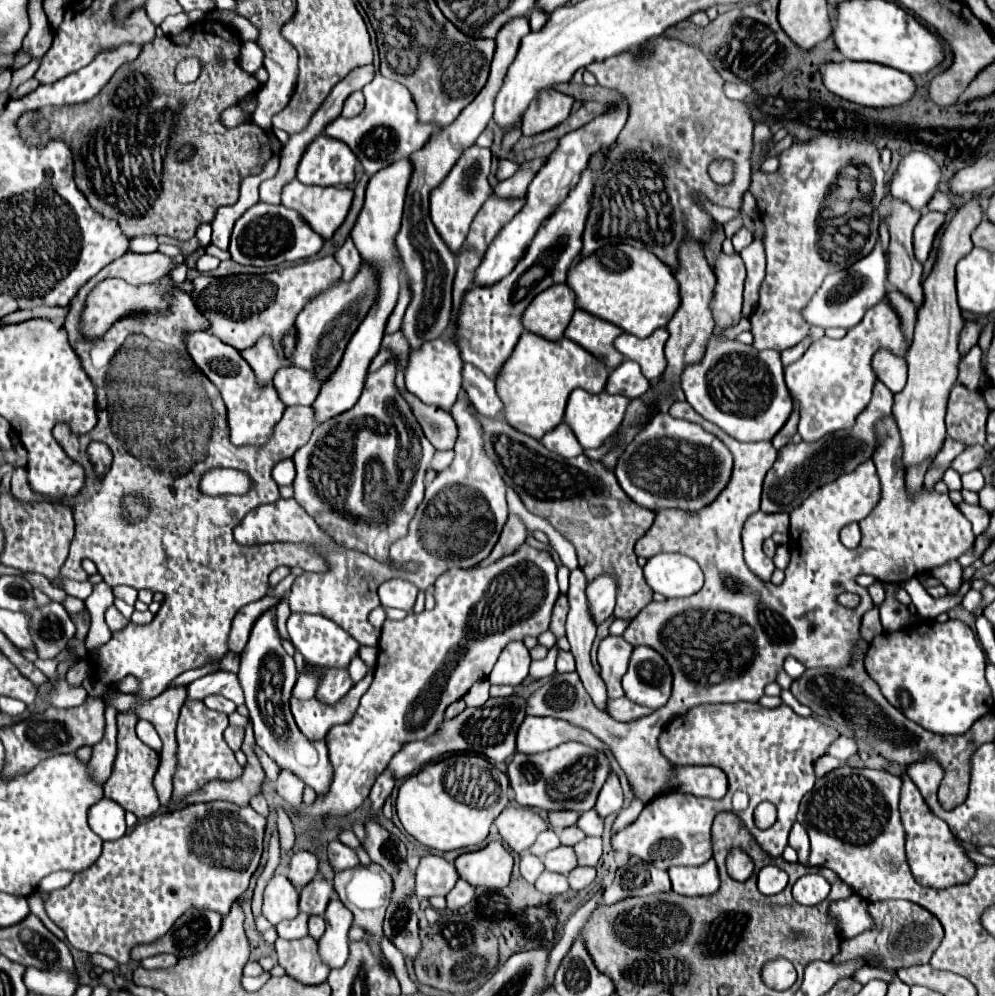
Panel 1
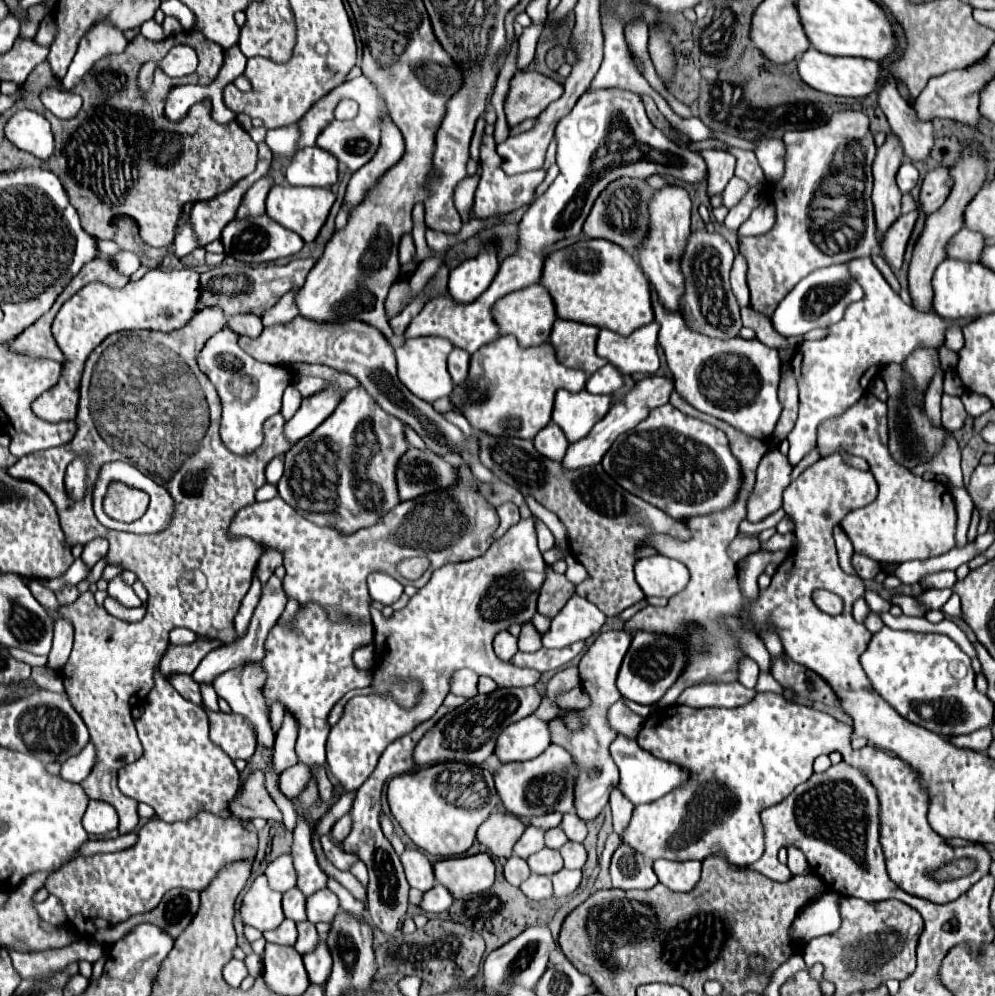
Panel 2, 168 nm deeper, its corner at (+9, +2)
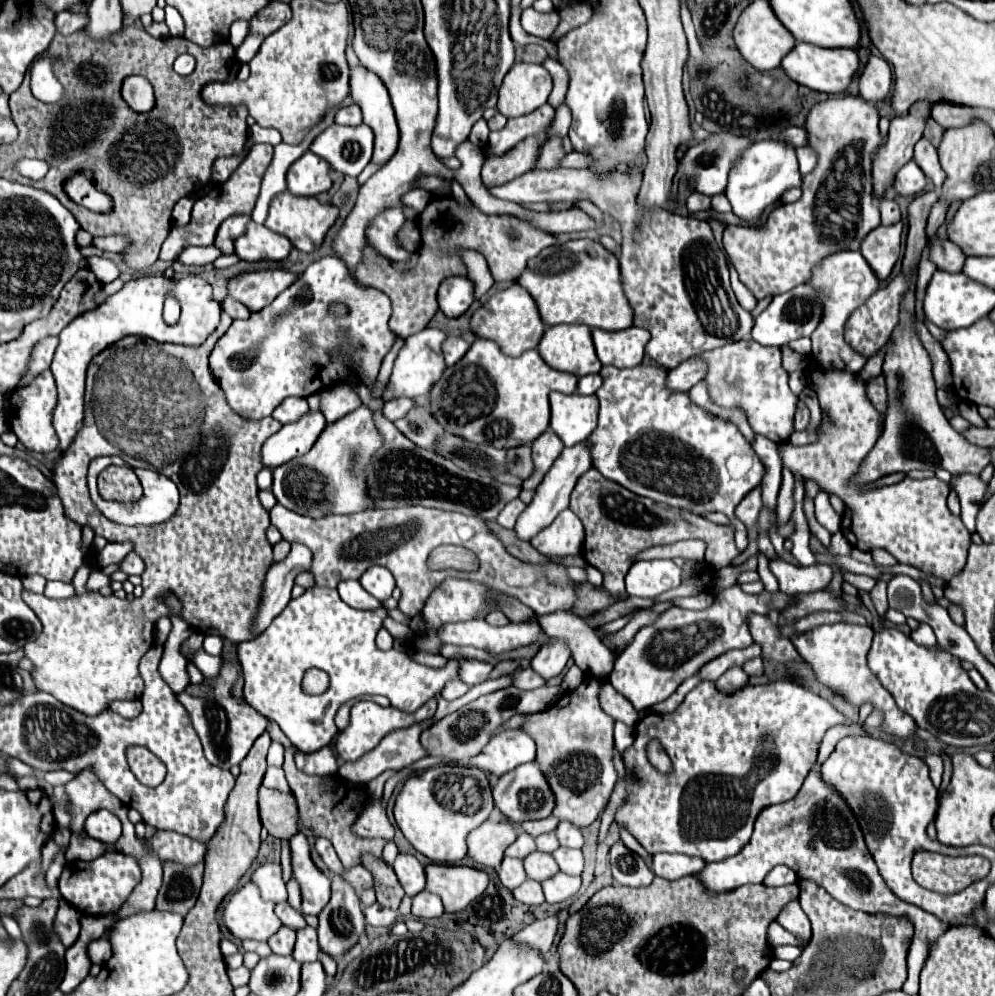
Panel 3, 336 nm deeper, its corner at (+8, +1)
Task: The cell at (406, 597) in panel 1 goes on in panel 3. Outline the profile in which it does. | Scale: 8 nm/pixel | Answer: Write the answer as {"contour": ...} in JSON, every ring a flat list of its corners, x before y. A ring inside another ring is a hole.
{"contour":[[380,565,370,567,368,571,364,571,364,575,360,577,360,583,366,591,370,591,370,595,374,595,378,601,386,601,392,597,392,591,396,587,396,581,392,577,392,573]]}

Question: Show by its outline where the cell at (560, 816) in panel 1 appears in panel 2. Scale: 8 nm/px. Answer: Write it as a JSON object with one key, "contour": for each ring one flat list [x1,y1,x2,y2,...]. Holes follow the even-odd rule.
{"contour":[[559,812,543,814,543,816,537,816,537,818,531,818,529,824,535,826,535,828,541,828,541,830,549,830,549,828,555,828,555,826,561,824,561,814]]}

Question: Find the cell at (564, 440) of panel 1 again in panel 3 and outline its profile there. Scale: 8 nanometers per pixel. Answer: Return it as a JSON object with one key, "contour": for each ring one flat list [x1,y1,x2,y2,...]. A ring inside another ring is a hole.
{"contour":[[544,431,534,443,532,443,532,459,536,463,536,475,532,475,532,479,526,479,522,483,522,489,536,489,540,479,546,475,548,467,552,467,552,463,556,461,556,457,562,453,564,443,562,439,552,431]]}

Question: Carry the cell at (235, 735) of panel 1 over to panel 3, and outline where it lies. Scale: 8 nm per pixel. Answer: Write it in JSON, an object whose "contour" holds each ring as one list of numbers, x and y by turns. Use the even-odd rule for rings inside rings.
{"contour":[[222,655,222,659,224,659,224,667,222,667,222,673,216,679,216,683,208,683,208,679,204,679,200,685,188,685,188,691,184,691,184,695,178,695,178,699,190,713,192,725,204,745,206,759,212,765,230,769,248,755,256,737,260,737,266,731,268,721,256,709,252,709,246,703,236,701,230,695,230,689,238,677,238,665,230,663,224,655]]}

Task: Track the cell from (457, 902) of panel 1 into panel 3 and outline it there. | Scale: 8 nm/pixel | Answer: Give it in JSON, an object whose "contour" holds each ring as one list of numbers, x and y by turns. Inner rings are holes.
{"contour":[[420,891,418,895,414,895,412,899,412,915,418,919,432,919,432,917,440,917,444,913,444,905,442,899,436,897,430,891]]}

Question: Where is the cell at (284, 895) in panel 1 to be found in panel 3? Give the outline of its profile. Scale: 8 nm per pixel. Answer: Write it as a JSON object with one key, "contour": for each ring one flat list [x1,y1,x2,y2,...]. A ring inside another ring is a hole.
{"contour":[[246,883,230,897,222,919,238,939,266,941,282,927,280,919,276,919,274,903,260,897,256,883]]}

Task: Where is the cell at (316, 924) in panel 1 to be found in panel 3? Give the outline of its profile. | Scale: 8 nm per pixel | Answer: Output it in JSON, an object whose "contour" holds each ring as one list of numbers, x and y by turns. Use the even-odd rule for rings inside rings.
{"contour":[[304,927,298,931,298,939,296,939,296,947,294,947,294,959,298,963,308,963,308,961,316,961,320,953,318,947,318,933,312,927]]}

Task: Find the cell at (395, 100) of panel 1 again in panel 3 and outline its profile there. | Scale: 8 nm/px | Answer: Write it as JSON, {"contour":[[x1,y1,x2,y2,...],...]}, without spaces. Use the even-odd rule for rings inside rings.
{"contour":[[332,125,328,131,322,131,312,143,310,151,326,159,332,169,358,177,362,169,370,163,374,149,374,133,368,125,342,127]]}

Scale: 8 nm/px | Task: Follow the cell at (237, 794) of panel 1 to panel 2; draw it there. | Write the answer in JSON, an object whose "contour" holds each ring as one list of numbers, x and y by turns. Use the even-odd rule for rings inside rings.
{"contour":[[253,772,247,782,243,784,241,792,237,798,231,802,231,812,233,816,239,818,263,818,263,820,275,820,281,822,281,810,269,796,265,788,265,774,263,772]]}

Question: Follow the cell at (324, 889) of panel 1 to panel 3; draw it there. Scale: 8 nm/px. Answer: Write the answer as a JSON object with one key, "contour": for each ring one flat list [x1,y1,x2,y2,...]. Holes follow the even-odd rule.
{"contour":[[288,901,284,903,278,903,276,905,276,915,280,917,280,921,292,929,302,929,306,925,306,919,300,911,296,911]]}

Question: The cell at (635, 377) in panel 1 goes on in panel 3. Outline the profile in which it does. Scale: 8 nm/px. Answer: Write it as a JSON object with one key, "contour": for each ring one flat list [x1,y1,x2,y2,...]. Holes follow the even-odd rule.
{"contour":[[598,373,594,375,586,375,586,377,580,377,578,379,578,393,582,395,594,395,598,389,602,387,602,377]]}

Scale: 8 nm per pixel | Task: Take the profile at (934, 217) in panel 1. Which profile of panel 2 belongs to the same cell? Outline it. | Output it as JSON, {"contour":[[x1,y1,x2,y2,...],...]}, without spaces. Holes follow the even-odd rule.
{"contour":[[909,212,909,214,899,216,893,222,893,226,887,228,887,234,879,238,879,254,889,262,891,268,901,268,907,240,911,236,915,220,917,220,917,212]]}

